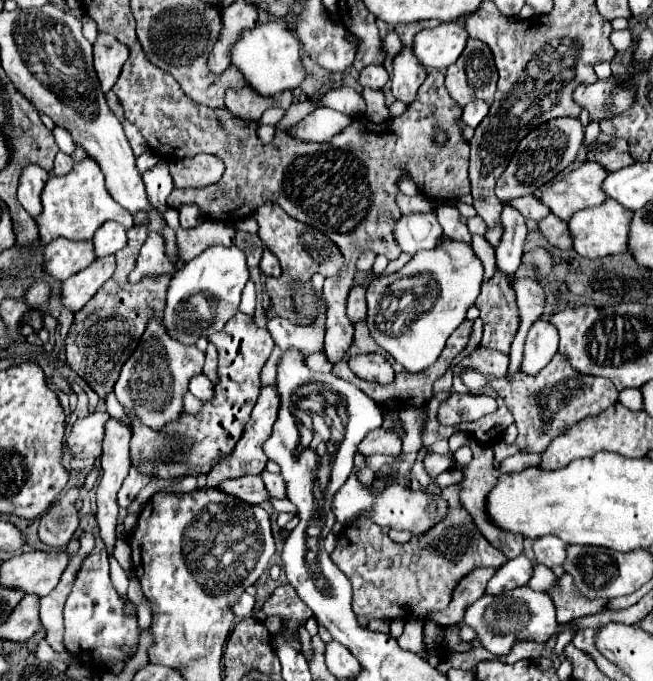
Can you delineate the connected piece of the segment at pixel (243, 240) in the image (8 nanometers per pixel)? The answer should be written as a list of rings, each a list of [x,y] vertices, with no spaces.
[[[237,231],[235,233],[235,245],[247,255],[247,265],[249,267],[257,267],[259,265],[261,253],[263,253],[263,241],[259,239],[259,235]]]

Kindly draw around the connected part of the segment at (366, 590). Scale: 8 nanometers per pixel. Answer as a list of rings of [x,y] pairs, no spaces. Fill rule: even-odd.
[[[456,484],[444,488],[441,497],[449,504],[449,515],[407,543],[391,541],[369,517],[359,517],[339,533],[331,561],[353,585],[353,611],[359,621],[427,619],[429,613],[443,611],[449,605],[457,581],[467,577],[467,571],[477,567],[501,567],[507,561],[505,555],[489,545],[477,531],[471,516],[460,504],[459,491]]]

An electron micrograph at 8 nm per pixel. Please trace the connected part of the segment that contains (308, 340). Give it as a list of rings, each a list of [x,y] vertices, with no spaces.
[[[321,299],[316,300],[315,305],[319,308],[319,316],[313,325],[301,327],[301,325],[295,325],[295,323],[287,321],[287,319],[281,319],[281,317],[275,317],[267,323],[267,331],[271,333],[275,345],[281,347],[281,351],[287,351],[287,349],[293,349],[293,347],[297,351],[305,353],[305,355],[323,351],[326,309]]]

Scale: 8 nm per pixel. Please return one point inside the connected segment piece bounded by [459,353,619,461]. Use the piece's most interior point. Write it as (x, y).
(544, 406)

